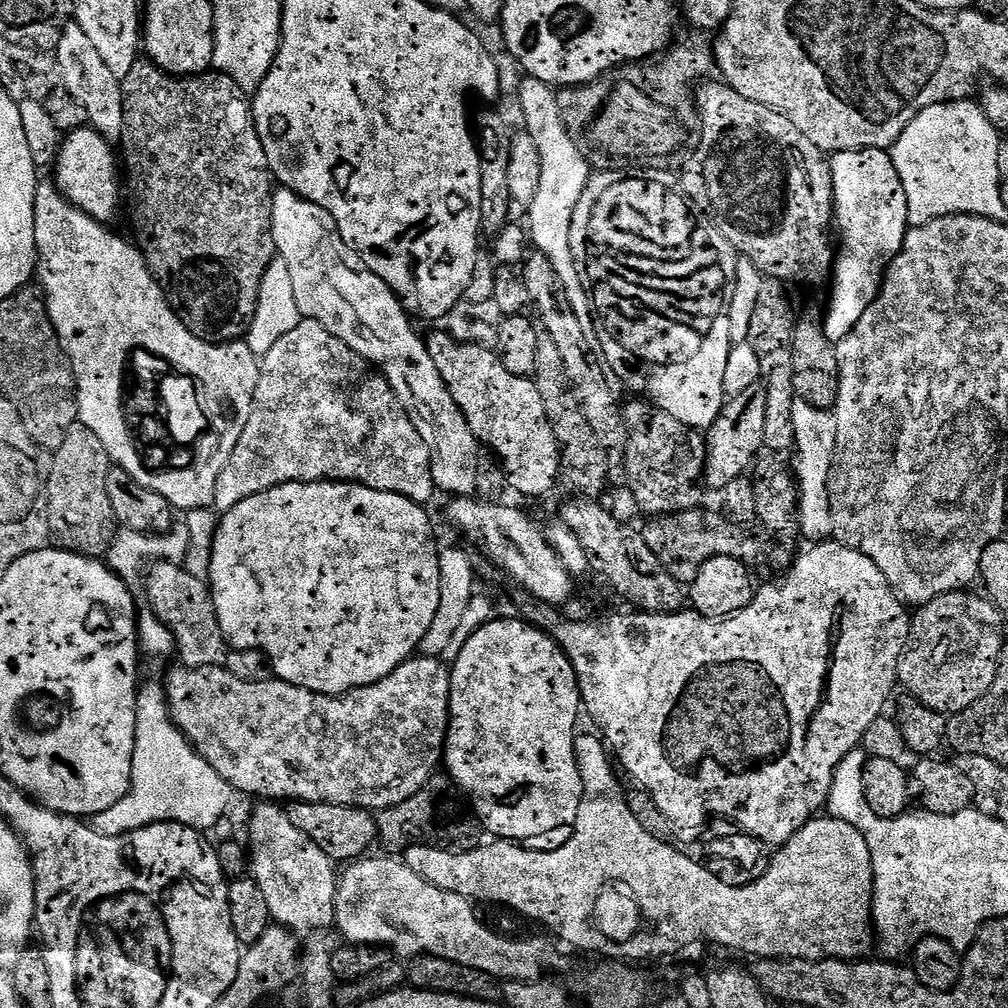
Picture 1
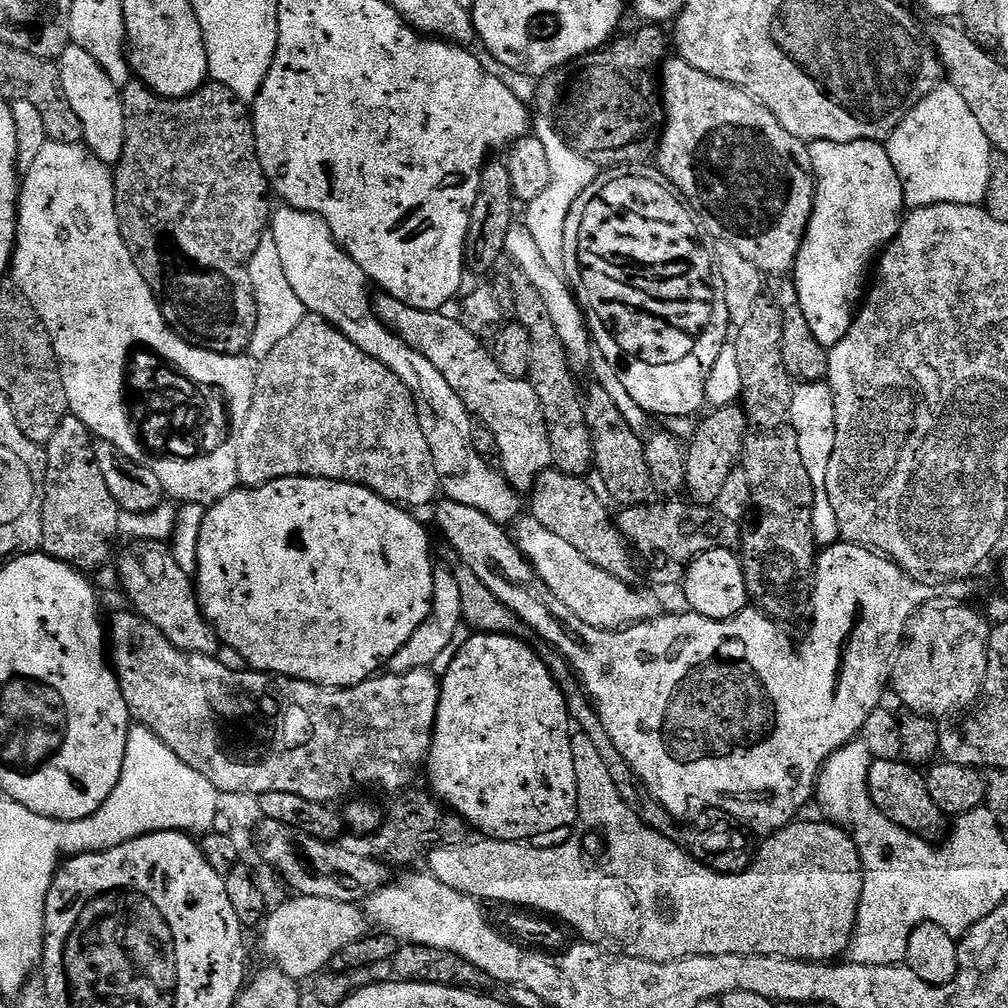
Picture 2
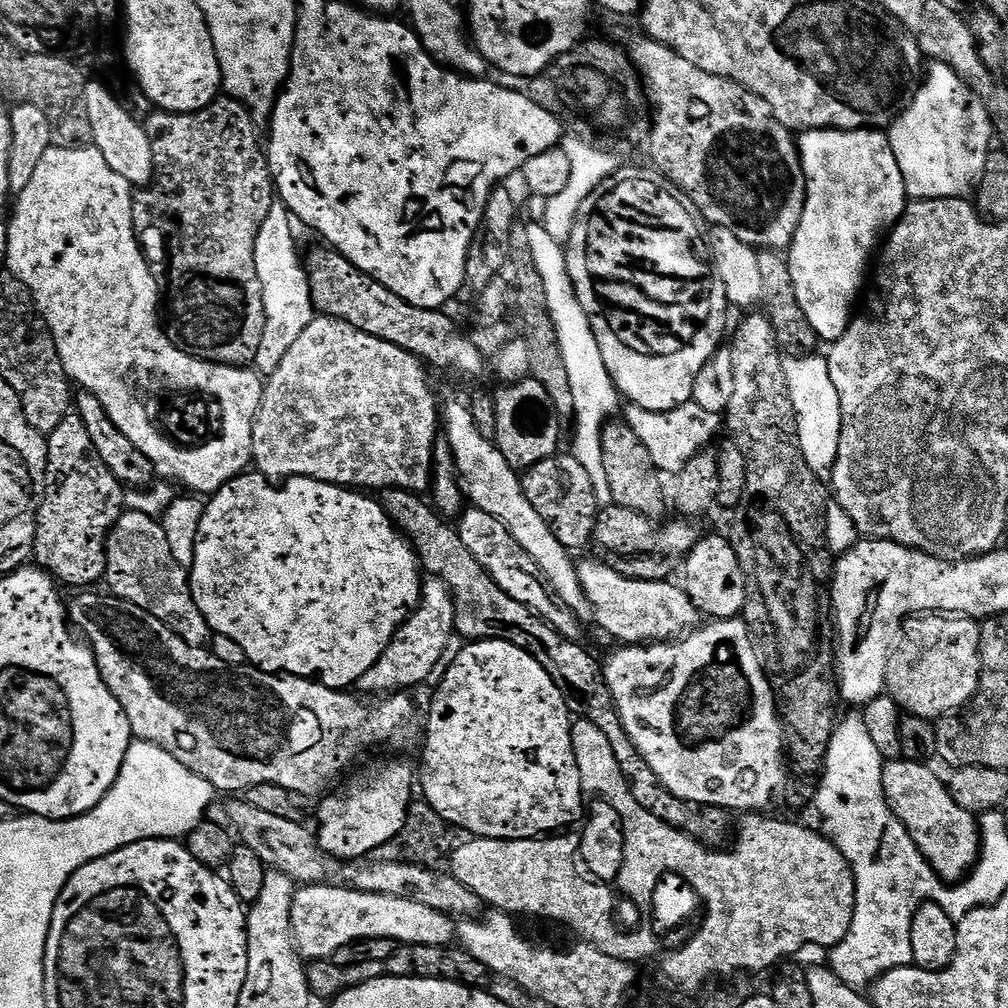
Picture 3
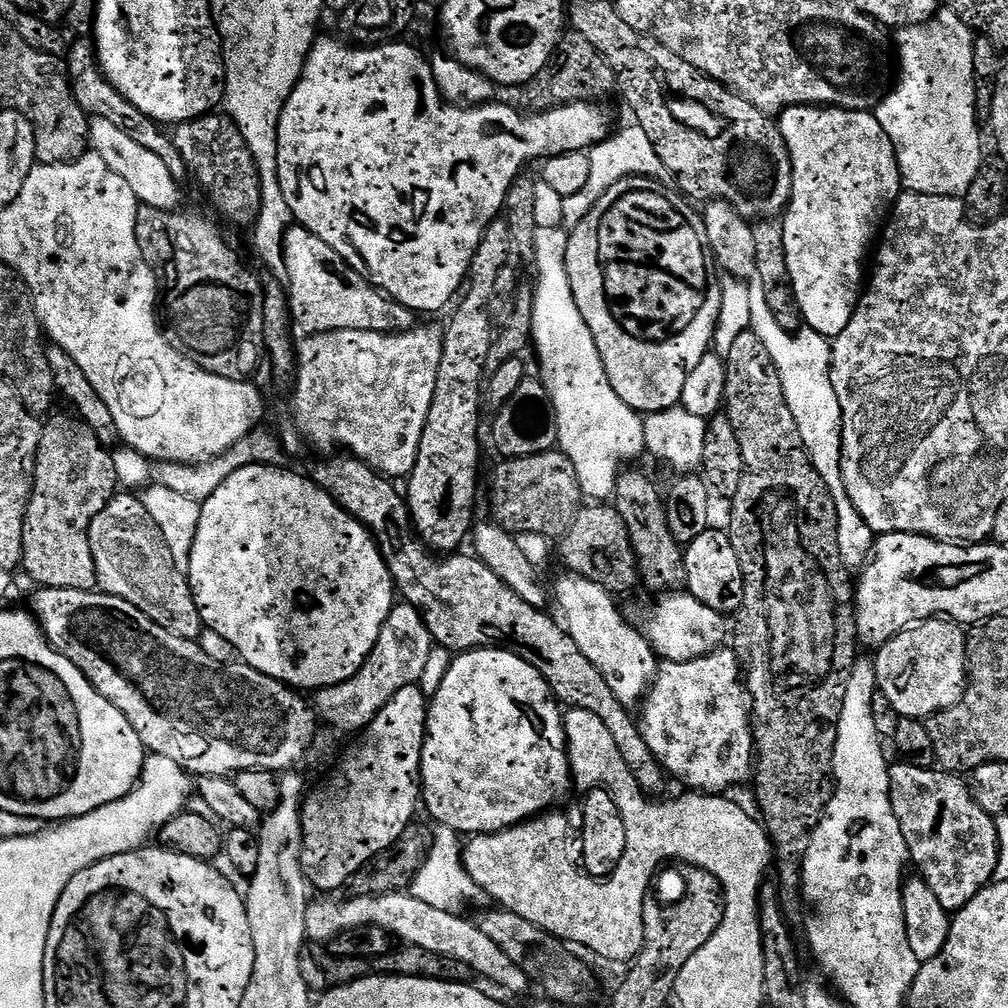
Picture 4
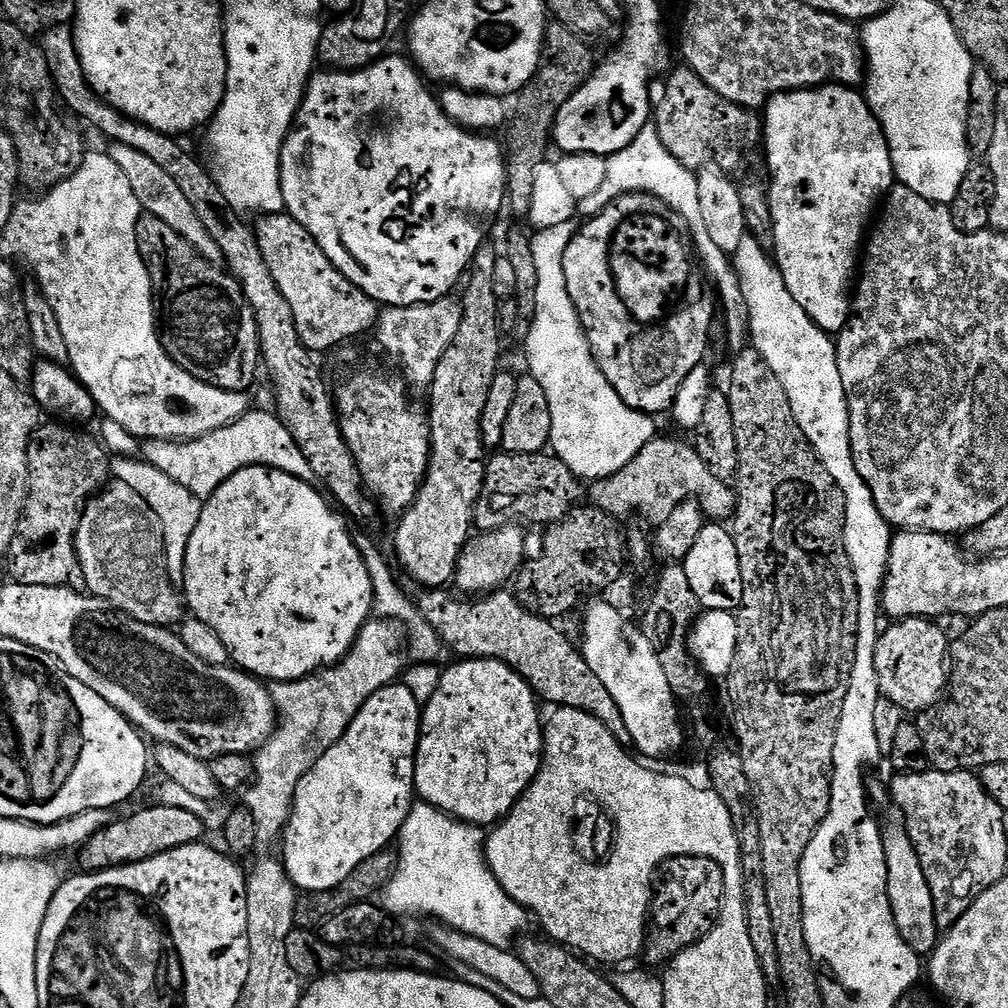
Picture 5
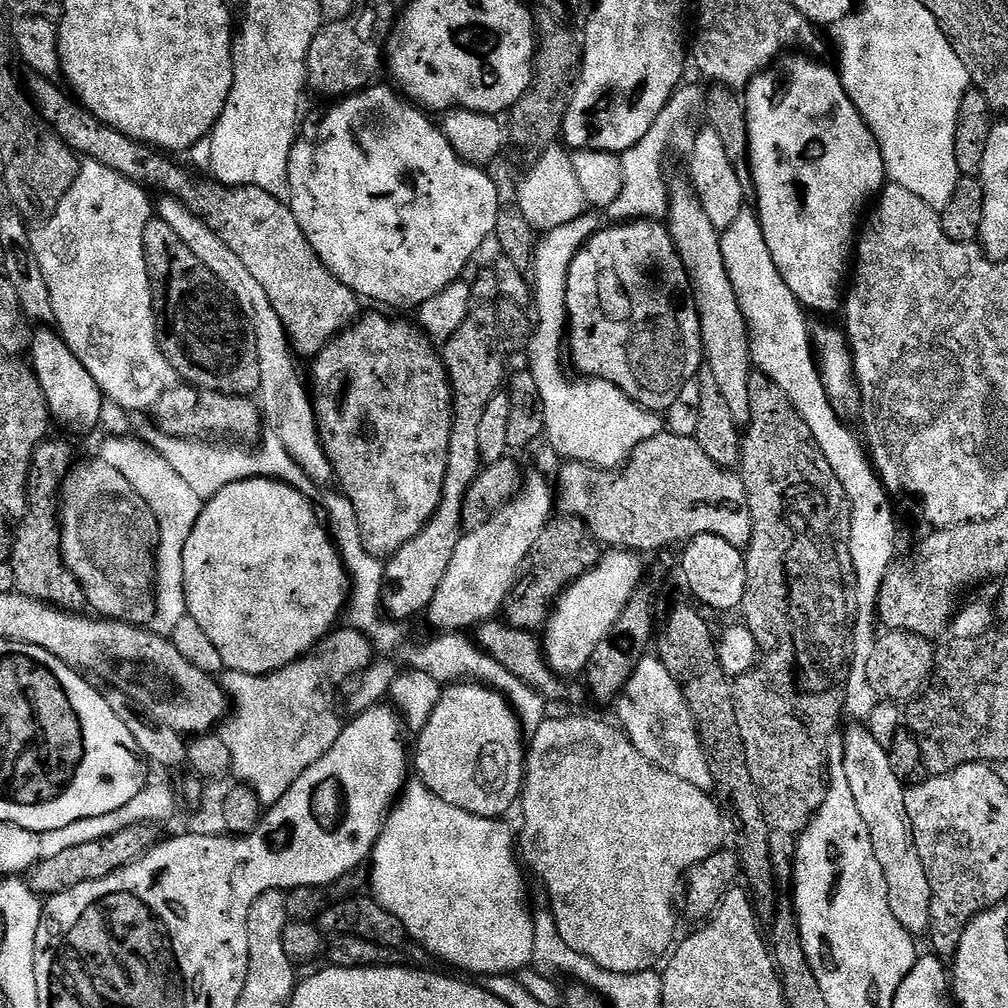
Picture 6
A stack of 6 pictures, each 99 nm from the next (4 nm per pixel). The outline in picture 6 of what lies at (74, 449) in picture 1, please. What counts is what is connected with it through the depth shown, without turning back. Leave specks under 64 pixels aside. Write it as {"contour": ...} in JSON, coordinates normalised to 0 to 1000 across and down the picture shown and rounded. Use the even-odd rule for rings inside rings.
{"contour":[[[44,436],[34,446],[28,467],[28,505],[18,517],[12,533],[12,575],[15,586],[26,593],[40,595],[63,607],[82,608],[87,594],[73,569],[63,561],[60,549],[60,486],[63,473],[72,463],[71,444],[63,437]]]}

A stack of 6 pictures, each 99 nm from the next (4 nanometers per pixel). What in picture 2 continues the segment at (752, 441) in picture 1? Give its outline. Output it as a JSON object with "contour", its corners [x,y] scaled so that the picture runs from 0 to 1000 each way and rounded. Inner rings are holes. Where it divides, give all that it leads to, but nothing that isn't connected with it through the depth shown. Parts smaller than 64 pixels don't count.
{"contour":[[[733,400],[715,405],[706,405],[703,413],[693,418],[690,430],[681,440],[681,492],[688,500],[699,502],[709,501],[712,490],[716,490],[716,482],[720,482],[720,474],[730,463],[738,451],[738,436],[742,430],[742,412]]]}

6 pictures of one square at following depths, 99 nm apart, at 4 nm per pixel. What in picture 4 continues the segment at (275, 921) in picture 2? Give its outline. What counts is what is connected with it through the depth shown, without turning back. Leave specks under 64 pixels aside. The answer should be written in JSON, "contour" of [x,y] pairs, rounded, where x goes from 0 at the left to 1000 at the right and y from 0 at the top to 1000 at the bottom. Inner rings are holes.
{"contour":[[[389,885],[379,889],[349,889],[341,895],[331,895],[329,891],[317,892],[321,893],[309,894],[304,905],[303,928],[311,936],[323,937],[345,922],[375,918],[404,938],[415,938],[416,941],[425,942],[439,950],[446,949],[460,954],[473,969],[478,968],[508,986],[520,986],[524,980],[527,981],[528,975],[523,966],[506,953],[482,927],[474,923],[467,912],[462,913],[455,906],[426,899],[405,885]]]}

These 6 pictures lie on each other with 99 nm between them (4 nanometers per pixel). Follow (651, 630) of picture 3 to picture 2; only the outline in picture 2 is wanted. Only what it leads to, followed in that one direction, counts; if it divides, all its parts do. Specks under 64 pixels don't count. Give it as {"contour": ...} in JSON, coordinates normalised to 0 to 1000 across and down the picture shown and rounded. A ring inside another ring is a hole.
{"contour":[[[517,514],[511,517],[510,535],[516,544],[516,548],[528,560],[533,571],[542,577],[542,581],[564,605],[569,605],[581,621],[590,623],[606,623],[614,625],[624,623],[627,619],[636,619],[639,615],[650,615],[656,610],[655,595],[647,587],[634,587],[622,575],[614,575],[601,565],[593,565],[562,534],[554,534],[554,530],[546,530],[538,518],[527,514]]]}

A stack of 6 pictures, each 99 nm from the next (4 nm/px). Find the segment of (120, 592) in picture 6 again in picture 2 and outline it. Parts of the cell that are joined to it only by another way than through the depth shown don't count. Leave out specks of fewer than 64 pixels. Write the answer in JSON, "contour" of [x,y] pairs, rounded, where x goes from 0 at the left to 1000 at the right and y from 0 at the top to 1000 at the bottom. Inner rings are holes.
{"contour":[[[137,536],[126,541],[128,544],[119,552],[119,575],[123,578],[123,587],[132,604],[143,614],[149,616],[157,625],[161,625],[163,632],[172,641],[182,647],[197,647],[199,651],[208,651],[216,642],[215,632],[212,630],[206,614],[198,604],[198,596],[194,594],[194,580],[191,572],[186,571],[173,558],[170,543],[162,536]]]}

